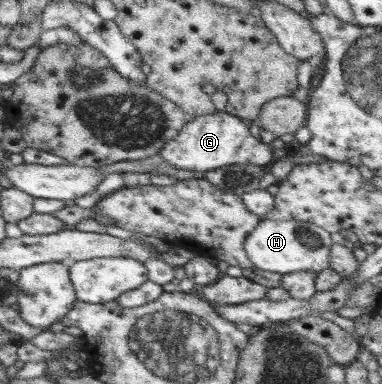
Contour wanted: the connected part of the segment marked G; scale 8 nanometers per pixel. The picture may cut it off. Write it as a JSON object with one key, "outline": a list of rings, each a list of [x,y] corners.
{"outline":[[[215,110],[211,114],[188,120],[179,134],[165,144],[159,155],[175,168],[205,172],[239,163],[261,164],[268,167],[273,161],[272,147],[253,137],[247,125],[239,117],[224,110]]]}

